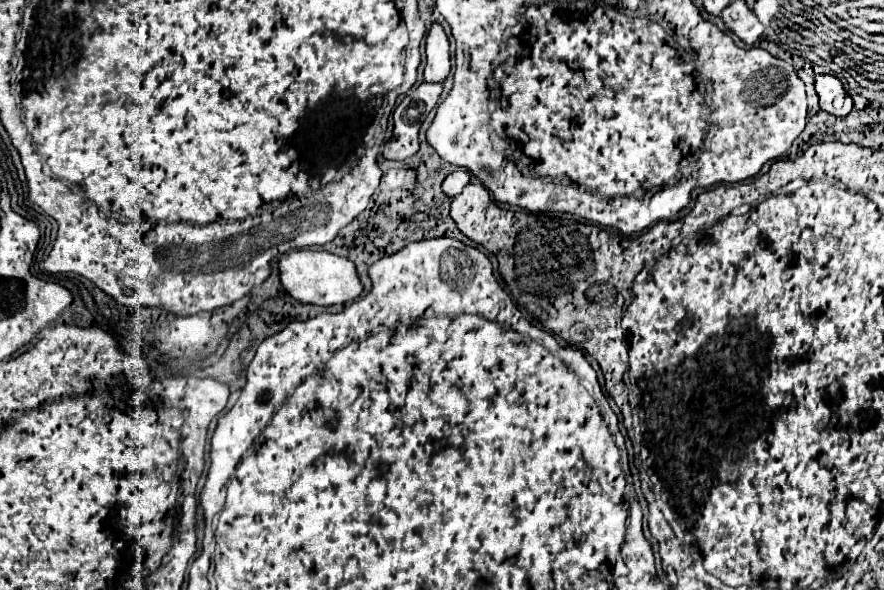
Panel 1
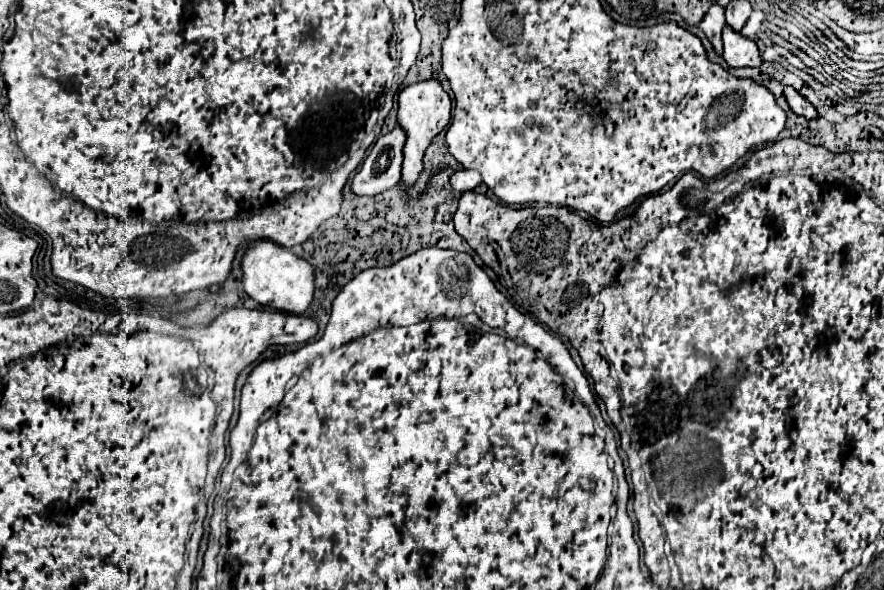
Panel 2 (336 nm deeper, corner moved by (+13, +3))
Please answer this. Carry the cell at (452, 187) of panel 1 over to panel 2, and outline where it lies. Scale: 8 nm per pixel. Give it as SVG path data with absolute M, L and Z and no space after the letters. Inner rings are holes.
M455 171L451 177L451 187L457 191L473 191L481 185L481 175L479 171Z

